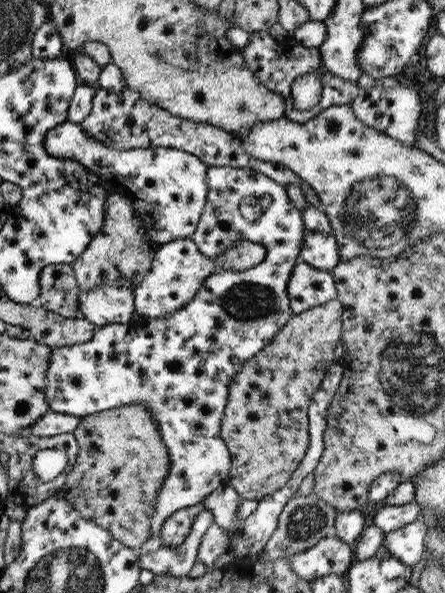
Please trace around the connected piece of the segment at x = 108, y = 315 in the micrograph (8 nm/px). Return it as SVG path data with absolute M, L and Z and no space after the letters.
M130 281L102 283L79 296L79 312L98 327L108 323L126 324L135 321L135 304Z

